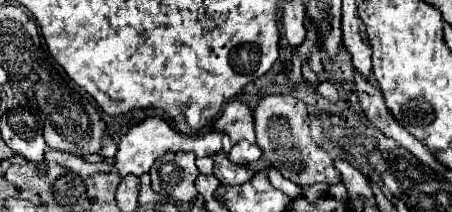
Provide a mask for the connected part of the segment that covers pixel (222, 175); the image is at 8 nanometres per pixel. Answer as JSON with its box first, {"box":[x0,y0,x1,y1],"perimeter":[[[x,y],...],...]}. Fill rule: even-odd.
{"box":[213,151,253,185],"perimeter":[[[223,151],[215,153],[213,161],[215,161],[213,175],[221,181],[221,185],[241,185],[241,183],[245,183],[245,181],[249,181],[253,177],[253,173],[247,171],[245,167],[233,165]]]}

